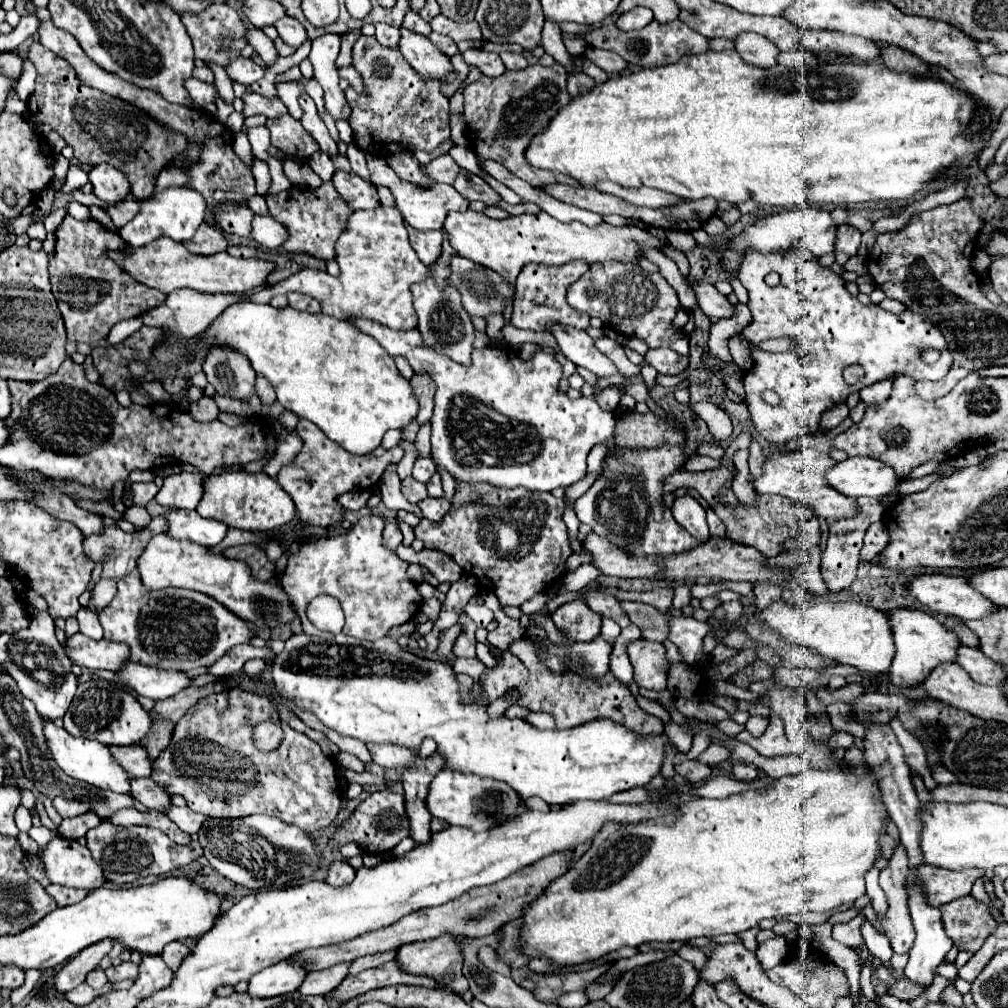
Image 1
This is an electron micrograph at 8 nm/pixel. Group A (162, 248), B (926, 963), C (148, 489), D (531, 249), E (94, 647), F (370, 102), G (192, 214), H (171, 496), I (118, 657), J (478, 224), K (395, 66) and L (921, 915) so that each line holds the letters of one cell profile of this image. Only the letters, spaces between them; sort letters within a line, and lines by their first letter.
A
B L
C
D J
E I
F K
G
H

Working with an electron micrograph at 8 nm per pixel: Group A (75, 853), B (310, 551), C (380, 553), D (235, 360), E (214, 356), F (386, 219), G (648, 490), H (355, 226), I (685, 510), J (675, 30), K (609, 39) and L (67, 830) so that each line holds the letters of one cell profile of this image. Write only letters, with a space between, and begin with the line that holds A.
A
B C
D E
F H
G
I
J K
L

